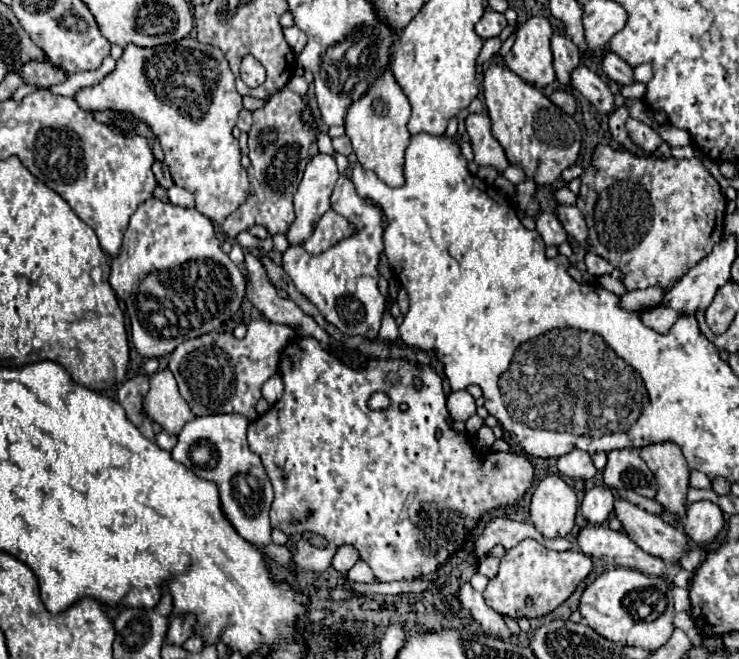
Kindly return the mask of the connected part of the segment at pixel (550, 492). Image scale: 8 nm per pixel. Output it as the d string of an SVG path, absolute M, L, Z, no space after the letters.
M558 475L544 477L532 493L530 519L546 539L566 537L574 529L576 511L576 493Z

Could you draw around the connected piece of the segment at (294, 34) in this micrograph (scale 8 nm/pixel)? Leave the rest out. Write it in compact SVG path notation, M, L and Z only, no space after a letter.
M296 25L284 29L284 39L286 39L286 43L294 49L294 53L300 53L300 49L304 49L304 45L306 45L306 35L304 35L304 31L298 29Z

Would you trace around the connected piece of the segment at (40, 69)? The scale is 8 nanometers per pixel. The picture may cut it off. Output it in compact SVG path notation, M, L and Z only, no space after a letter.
M32 61L32 63L24 65L22 79L24 79L24 83L32 83L38 87L50 87L54 83L62 83L66 79L66 73L60 71L58 67L54 67L52 63Z

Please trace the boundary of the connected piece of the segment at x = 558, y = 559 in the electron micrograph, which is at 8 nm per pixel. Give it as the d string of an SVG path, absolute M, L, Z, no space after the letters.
M522 539L500 559L500 569L496 577L490 579L484 591L484 599L488 607L512 619L542 617L560 607L592 569L592 559L576 549L558 553L546 549L534 539Z

